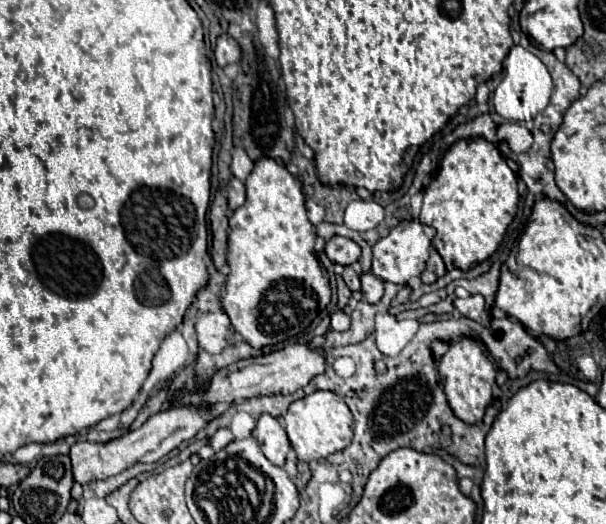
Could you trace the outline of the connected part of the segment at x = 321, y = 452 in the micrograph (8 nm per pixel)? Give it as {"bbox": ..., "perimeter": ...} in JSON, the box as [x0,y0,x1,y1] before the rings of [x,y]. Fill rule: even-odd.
{"bbox":[284,390,354,462],"perimeter":[[[316,390],[314,394],[292,402],[284,420],[286,420],[286,434],[290,438],[290,444],[298,454],[298,460],[302,462],[322,460],[338,450],[344,450],[352,440],[352,424],[354,424],[352,412],[346,406],[346,402],[334,392]]]}

